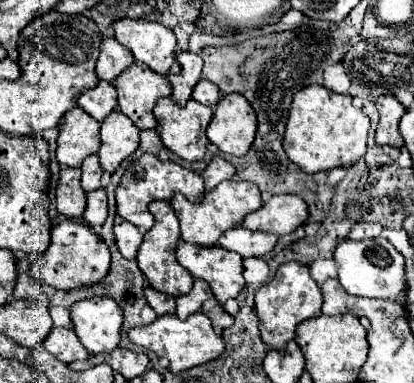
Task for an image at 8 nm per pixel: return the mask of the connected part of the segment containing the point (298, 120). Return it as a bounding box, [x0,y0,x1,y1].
[284,85,368,173]

